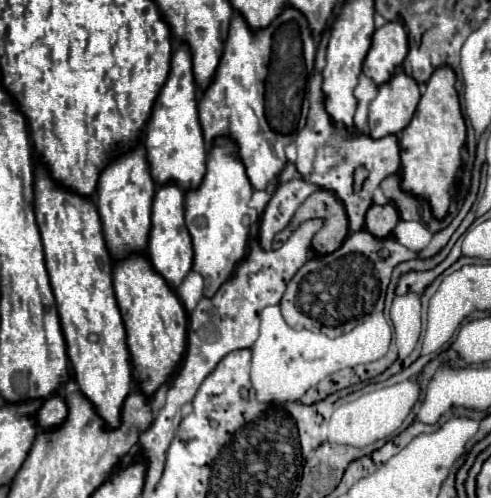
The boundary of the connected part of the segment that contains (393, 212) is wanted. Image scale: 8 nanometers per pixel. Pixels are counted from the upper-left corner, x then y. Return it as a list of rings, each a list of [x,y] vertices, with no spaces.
[[[372,204],[372,208],[366,214],[366,230],[376,238],[388,238],[388,236],[394,234],[398,220],[400,220],[400,216],[398,216],[396,206],[392,206],[392,204],[386,204],[386,206]]]

